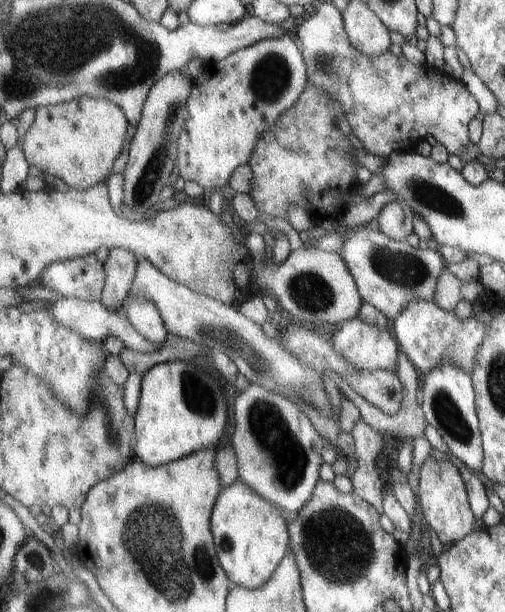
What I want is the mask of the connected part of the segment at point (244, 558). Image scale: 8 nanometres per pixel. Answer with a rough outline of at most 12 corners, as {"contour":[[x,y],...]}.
{"contour":[[240,480],[212,518],[232,583],[263,587],[291,550],[280,507]]}

